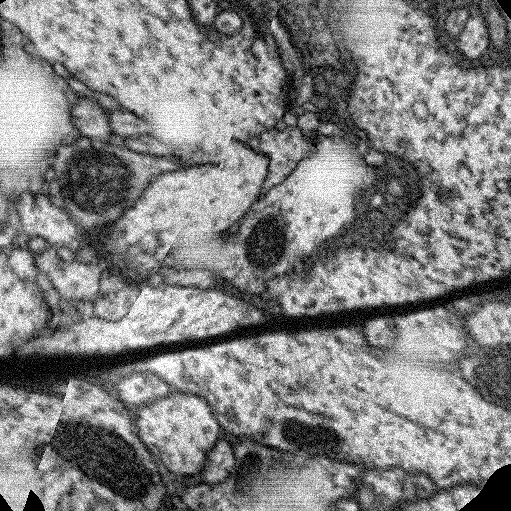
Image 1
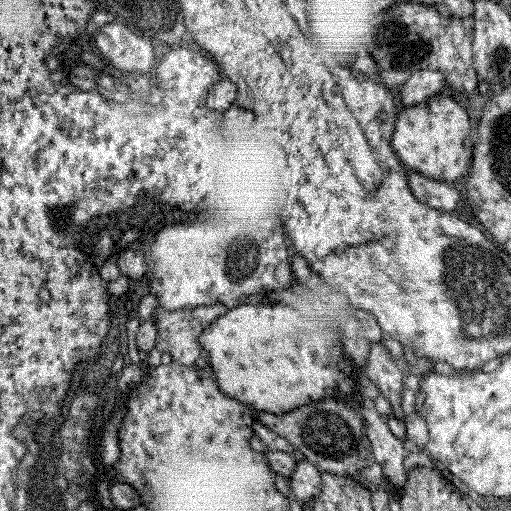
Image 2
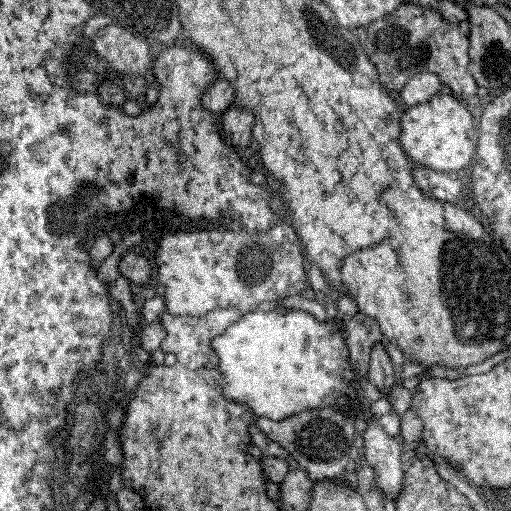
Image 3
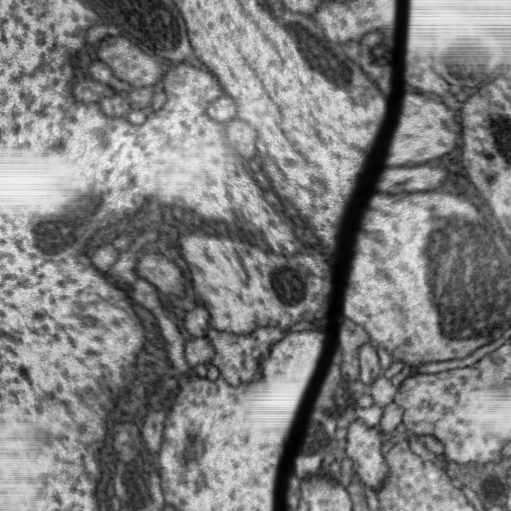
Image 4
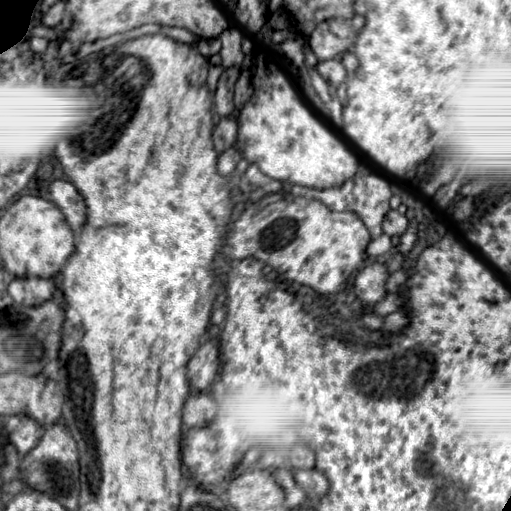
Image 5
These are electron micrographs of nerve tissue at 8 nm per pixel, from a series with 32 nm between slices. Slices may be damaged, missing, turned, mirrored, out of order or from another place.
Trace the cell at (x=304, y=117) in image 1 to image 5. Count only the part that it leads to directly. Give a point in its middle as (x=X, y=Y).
(x=392, y=222)

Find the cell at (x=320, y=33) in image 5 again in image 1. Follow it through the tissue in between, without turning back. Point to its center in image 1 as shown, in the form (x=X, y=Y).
(x=87, y=117)

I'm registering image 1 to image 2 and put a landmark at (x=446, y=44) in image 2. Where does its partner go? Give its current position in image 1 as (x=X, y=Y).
(x=227, y=509)

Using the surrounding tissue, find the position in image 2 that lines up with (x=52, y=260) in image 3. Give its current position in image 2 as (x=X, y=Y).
(x=57, y=261)

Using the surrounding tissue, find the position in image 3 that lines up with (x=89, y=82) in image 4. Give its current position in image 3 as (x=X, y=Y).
(x=88, y=74)

